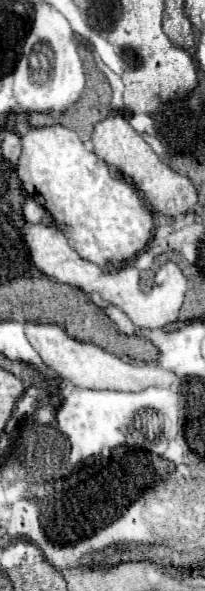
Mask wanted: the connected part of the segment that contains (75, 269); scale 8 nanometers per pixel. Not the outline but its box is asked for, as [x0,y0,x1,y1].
[18,218,188,328]

